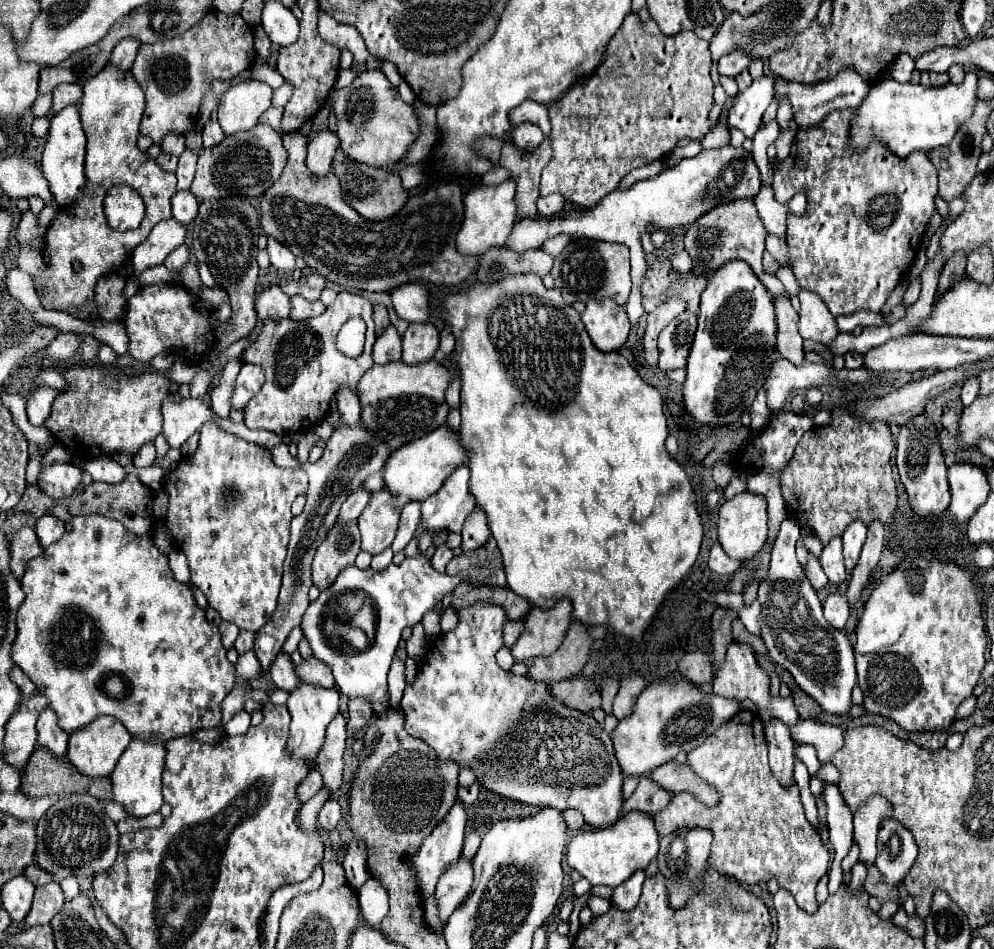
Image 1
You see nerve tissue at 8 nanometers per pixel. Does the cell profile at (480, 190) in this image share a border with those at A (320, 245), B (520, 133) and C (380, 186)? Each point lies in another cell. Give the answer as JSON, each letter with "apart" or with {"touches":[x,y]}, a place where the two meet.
{"A":{"touches":[457,233]},"B":"apart","C":"apart"}

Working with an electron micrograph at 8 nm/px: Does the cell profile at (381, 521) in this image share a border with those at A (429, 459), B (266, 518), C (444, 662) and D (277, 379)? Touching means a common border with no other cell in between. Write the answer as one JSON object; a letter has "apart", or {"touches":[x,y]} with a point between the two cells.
{"A":{"touches":[393,498]},"B":"apart","C":"apart","D":"apart"}

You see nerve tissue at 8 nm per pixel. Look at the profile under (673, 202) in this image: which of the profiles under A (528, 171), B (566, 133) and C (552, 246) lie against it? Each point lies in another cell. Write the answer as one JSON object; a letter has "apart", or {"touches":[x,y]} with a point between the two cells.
{"A":{"touches":[528,216]},"B":{"touches":[592,204]},"C":{"touches":[555,236]}}

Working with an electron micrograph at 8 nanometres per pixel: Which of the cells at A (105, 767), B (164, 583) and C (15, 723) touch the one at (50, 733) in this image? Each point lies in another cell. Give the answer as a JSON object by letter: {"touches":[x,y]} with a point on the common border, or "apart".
{"A":{"touches":[67,744]},"B":{"touches":[57,721]},"C":{"touches":[35,724]}}

